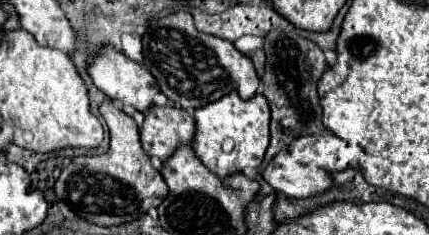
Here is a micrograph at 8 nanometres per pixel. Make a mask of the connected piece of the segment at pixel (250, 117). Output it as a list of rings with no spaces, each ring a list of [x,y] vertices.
[[[232,90],[224,98],[200,106],[194,112],[194,120],[196,132],[192,138],[192,150],[212,172],[220,174],[220,178],[236,174],[236,170],[242,172],[244,168],[260,166],[270,142],[270,106],[260,92],[254,94],[254,98],[242,100],[236,90]]]

